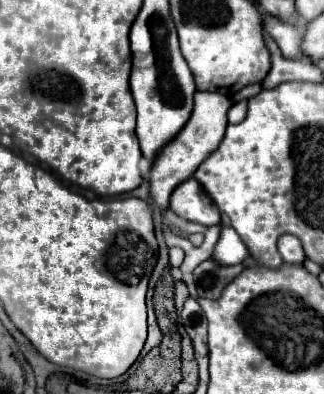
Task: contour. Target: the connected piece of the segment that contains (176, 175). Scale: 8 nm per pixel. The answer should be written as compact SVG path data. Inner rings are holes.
M195 92L195 106L187 126L173 138L173 142L169 142L159 152L159 158L151 166L151 196L157 204L161 204L161 208L169 206L171 192L181 182L189 180L193 172L199 168L199 164L207 160L207 156L215 152L215 148L219 148L227 128L227 112L233 104L233 98L221 92Z

